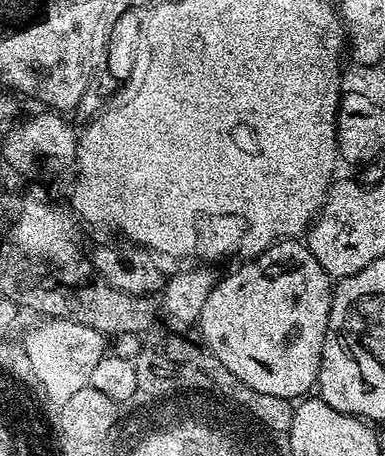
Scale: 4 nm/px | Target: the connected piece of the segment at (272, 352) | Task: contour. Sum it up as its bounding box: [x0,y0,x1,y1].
[197,240,333,399]

